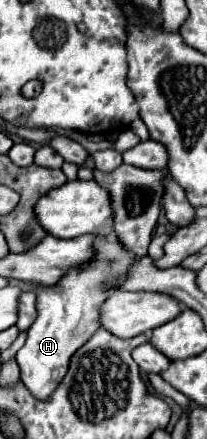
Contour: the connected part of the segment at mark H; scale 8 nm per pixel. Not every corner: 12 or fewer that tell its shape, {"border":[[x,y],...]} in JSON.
{"border":[[115,235],[99,259],[35,289],[39,315],[17,353],[21,383],[47,401],[99,329],[103,279],[123,275]]}

